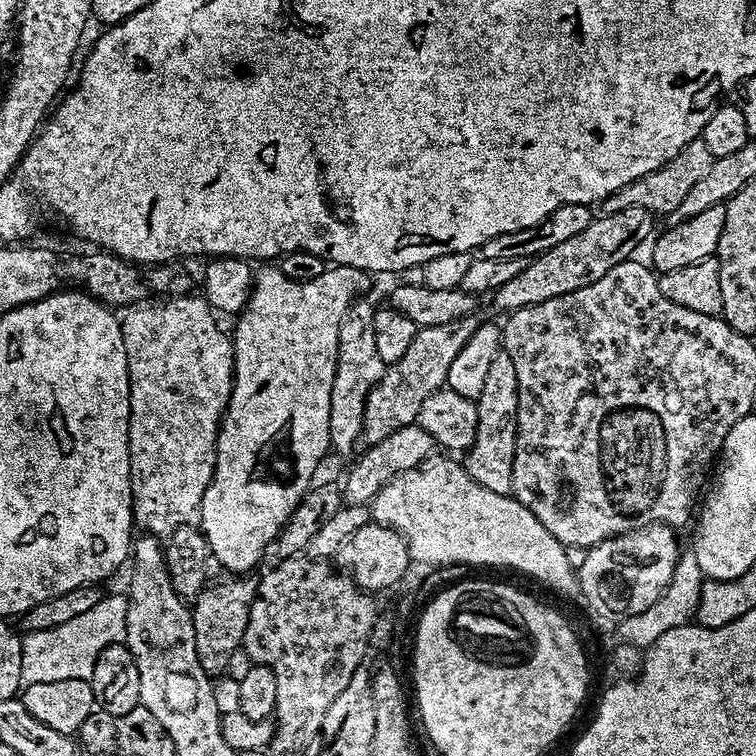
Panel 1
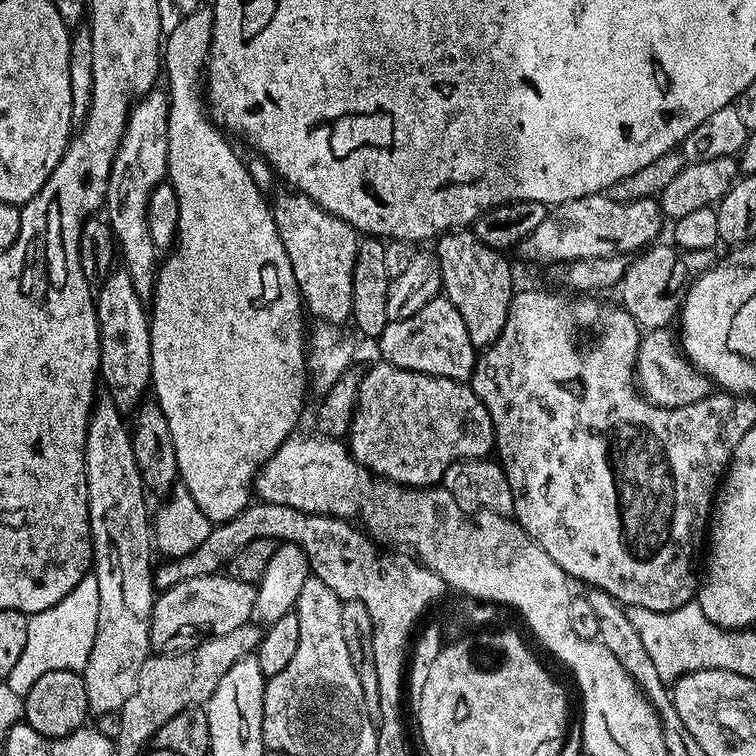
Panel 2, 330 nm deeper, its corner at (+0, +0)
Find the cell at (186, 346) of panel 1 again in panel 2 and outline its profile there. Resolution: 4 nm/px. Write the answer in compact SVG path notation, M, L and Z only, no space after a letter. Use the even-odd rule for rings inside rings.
M153 90L139 97L128 109L126 130L110 166L103 203L106 212L108 208L106 221L112 228L119 255L124 255L123 271L130 274L130 282L134 282L134 290L142 298L151 297L158 271L158 249L150 238L148 203L150 194L159 184L165 183L167 174L168 94L164 90Z

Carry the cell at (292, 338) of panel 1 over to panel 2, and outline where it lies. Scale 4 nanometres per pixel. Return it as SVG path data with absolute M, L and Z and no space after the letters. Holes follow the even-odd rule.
M208 6L194 10L194 14L189 16L182 16L173 36L167 37L162 46L162 72L165 77L168 75L166 180L174 186L174 194L178 194L178 239L171 251L165 255L169 256L165 260L163 257L156 273L156 287L153 288L150 297L150 342L152 343L151 391L154 393L155 403L160 405L162 414L166 414L166 422L170 422L170 434L174 437L174 450L178 454L179 479L194 498L194 502L198 502L202 514L206 514L206 518L212 521L213 525L217 525L234 518L243 508L248 507L250 503L248 492L250 496L256 473L276 453L278 446L282 446L282 442L286 442L289 436L297 431L296 423L299 422L300 411L304 408L304 395L309 395L310 381L306 359L306 327L304 328L306 312L303 307L298 306L301 301L300 291L294 282L294 270L290 270L290 258L286 258L282 238L278 238L269 201L255 186L241 154L239 156L232 148L224 148L228 144L229 137L224 135L210 119L205 101L202 99L202 73L208 63L208 51L212 45L211 16L212 8Z

